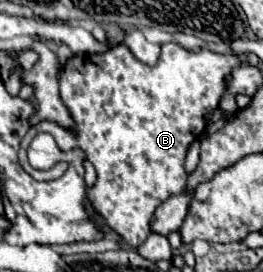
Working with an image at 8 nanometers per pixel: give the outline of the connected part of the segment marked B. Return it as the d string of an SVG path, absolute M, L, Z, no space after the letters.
M166 42L162 46L160 58L156 66L148 66L134 58L130 48L126 44L116 44L108 48L102 54L86 54L86 56L74 56L68 60L60 72L60 98L64 100L66 108L70 110L78 132L70 132L54 122L38 122L28 130L24 136L18 160L20 166L34 178L34 180L50 180L58 178L64 170L34 170L28 164L26 148L30 140L40 134L48 132L54 136L58 148L62 152L68 152L72 148L82 148L86 152L86 158L94 164L98 180L92 188L88 188L88 200L100 212L106 220L106 224L116 230L128 244L140 246L146 242L146 238L152 234L150 220L154 216L154 210L172 194L178 194L186 188L186 170L184 170L184 158L188 146L202 134L206 124L210 122L212 112L218 108L224 86L232 74L234 68L242 66L246 62L246 54L216 54L210 50L186 50L174 42Z

